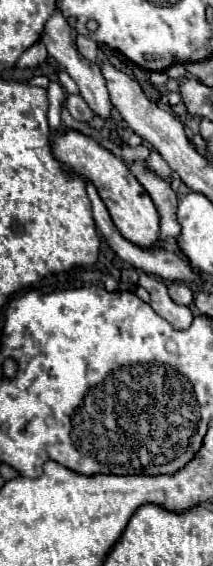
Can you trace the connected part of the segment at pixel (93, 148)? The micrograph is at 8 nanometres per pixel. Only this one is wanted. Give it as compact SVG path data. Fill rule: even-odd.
M56 131L56 137L52 141L52 149L58 161L62 161L68 169L72 169L74 173L78 173L80 177L84 177L86 181L94 183L102 201L106 203L110 217L116 225L116 229L122 233L124 239L128 239L130 243L142 247L142 249L154 249L160 247L160 215L156 211L154 201L150 199L150 195L146 193L146 189L138 183L138 179L130 173L128 165L118 159L114 153L110 153L108 149L100 147L92 137L82 135L78 131Z

